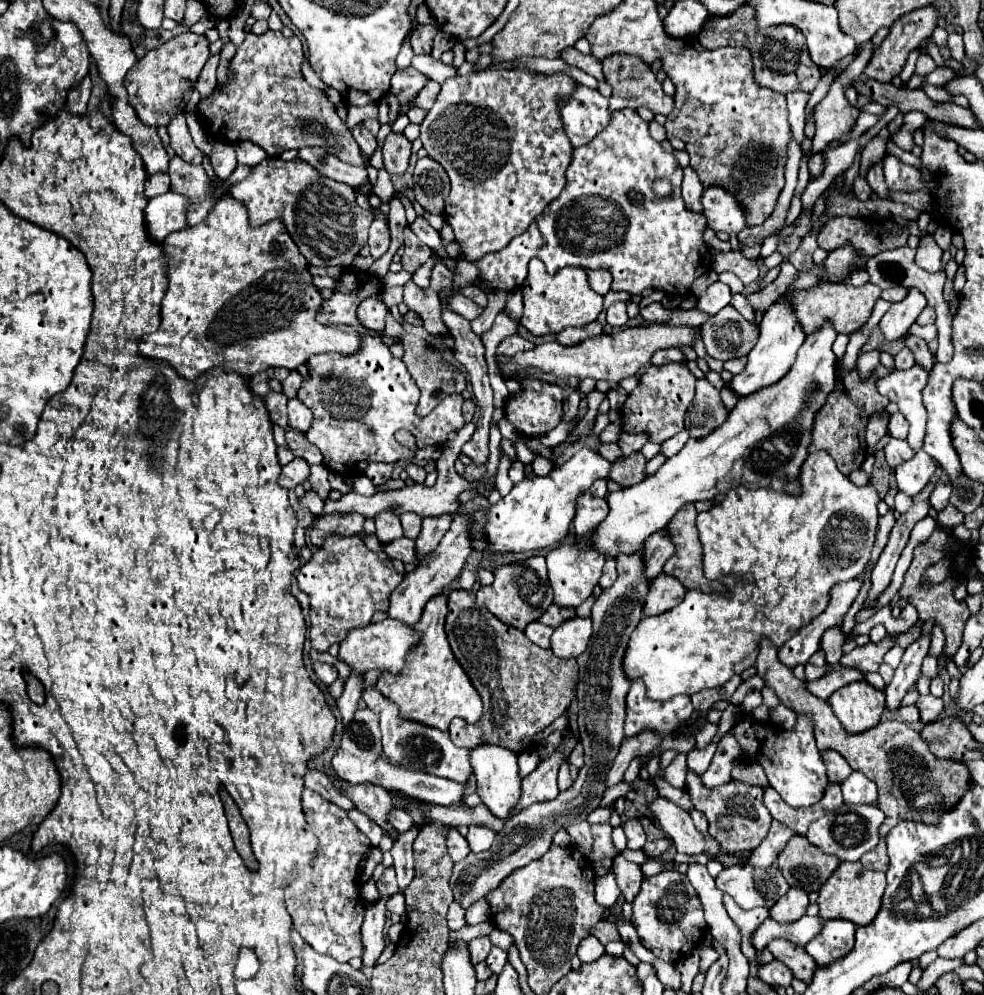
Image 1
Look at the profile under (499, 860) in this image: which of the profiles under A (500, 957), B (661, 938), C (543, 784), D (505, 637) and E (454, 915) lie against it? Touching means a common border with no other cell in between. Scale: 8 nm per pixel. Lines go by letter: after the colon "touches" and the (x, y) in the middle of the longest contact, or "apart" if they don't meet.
A: apart
B: apart
C: touches (534, 803)
D: touches (578, 677)
E: touches (460, 904)

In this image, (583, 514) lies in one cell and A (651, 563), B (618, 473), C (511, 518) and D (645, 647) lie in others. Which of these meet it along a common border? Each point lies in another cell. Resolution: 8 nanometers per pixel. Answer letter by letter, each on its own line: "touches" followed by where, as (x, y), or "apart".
A: apart
B: apart
C: touches (576, 505)
D: apart

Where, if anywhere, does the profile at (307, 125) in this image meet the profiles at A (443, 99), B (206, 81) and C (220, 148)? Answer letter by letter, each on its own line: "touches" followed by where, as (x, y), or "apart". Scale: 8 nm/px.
A: apart
B: touches (210, 93)
C: touches (224, 141)

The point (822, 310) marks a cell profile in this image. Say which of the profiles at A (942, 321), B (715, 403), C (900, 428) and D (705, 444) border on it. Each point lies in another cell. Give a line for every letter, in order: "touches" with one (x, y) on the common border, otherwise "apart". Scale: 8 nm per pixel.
A: touches (875, 284)
B: apart
C: apart
D: touches (822, 325)

